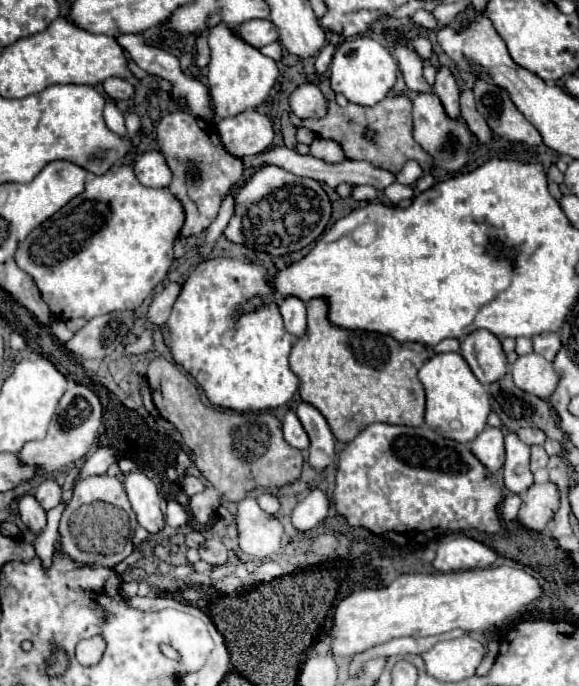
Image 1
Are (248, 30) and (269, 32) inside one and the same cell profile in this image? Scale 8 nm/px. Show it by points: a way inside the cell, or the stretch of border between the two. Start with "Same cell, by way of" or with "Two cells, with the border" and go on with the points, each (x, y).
Same cell, by way of (260, 33)

